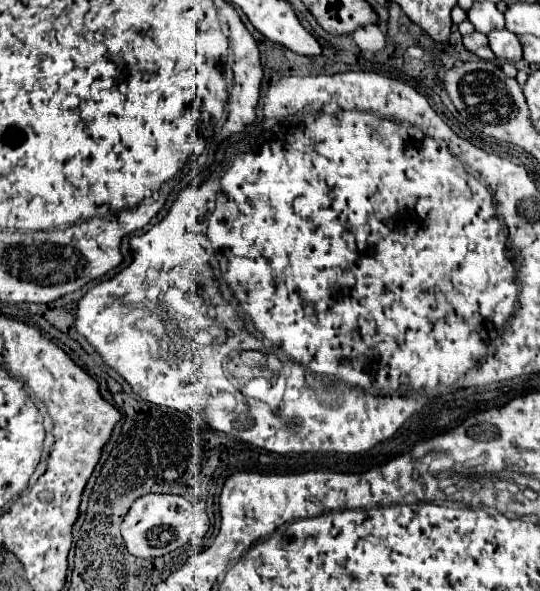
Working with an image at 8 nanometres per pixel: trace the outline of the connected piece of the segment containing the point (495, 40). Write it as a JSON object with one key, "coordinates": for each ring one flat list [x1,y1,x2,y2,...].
{"coordinates":[[501,29,501,31,491,31,487,37,489,37,489,47,497,55,497,59,505,59,505,61,521,59,521,43,515,33]]}

